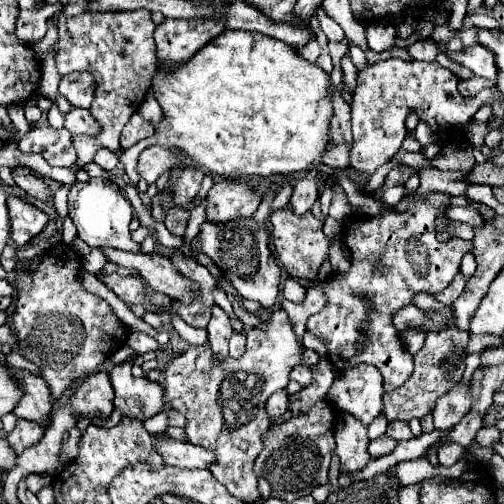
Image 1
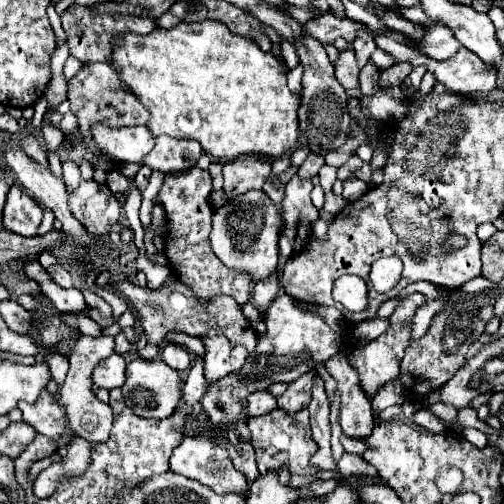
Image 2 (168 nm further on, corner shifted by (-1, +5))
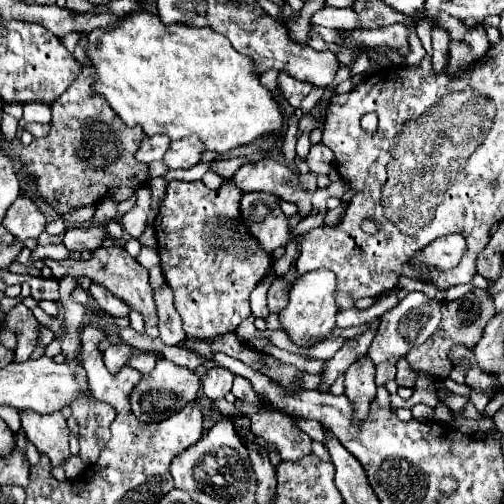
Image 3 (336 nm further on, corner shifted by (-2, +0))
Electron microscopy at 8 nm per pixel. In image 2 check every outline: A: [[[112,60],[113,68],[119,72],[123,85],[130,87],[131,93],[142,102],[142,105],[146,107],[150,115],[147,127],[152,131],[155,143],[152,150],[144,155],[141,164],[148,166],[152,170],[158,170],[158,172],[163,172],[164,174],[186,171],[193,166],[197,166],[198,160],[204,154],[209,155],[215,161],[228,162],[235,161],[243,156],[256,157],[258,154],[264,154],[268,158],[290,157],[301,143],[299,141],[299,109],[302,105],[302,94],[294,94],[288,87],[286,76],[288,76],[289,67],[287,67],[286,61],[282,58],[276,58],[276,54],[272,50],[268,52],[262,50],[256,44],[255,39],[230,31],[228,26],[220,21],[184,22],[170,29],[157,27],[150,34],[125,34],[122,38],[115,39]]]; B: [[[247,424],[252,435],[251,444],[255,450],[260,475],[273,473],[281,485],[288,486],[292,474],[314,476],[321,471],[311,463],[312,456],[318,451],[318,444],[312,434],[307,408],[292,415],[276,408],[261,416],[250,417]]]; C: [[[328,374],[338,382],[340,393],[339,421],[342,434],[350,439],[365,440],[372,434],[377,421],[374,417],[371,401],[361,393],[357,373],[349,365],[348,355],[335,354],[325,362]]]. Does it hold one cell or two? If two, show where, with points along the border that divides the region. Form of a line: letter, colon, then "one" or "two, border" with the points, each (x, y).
A: two, border (155, 137), (164, 134), (176, 138), (195, 139), (200, 144), (204, 153)
B: one
C: one

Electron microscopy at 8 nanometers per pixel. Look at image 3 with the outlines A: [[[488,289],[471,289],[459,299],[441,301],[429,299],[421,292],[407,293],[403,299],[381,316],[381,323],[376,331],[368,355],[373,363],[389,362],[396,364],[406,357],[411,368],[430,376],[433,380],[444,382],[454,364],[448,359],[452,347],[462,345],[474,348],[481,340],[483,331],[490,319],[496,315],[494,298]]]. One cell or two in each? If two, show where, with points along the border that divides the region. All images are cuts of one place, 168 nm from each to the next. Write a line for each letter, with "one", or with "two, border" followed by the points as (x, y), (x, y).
A: two, border (442, 305), (440, 307), (441, 317), (436, 329), (421, 344), (413, 346), (406, 356)

